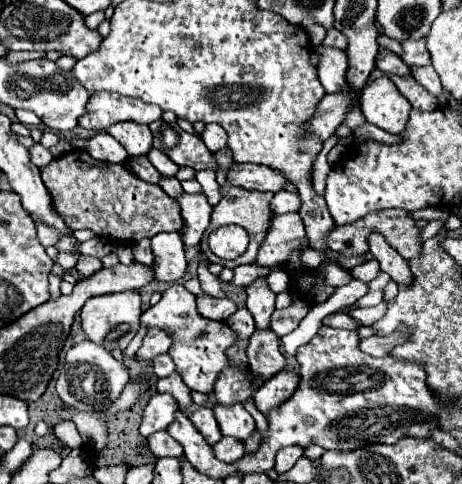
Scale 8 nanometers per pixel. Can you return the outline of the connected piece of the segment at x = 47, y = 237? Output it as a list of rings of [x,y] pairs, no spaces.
[[[37,224],[37,230],[39,230],[39,242],[45,248],[53,246],[57,242],[57,234],[53,232],[53,228],[45,228],[43,224]]]

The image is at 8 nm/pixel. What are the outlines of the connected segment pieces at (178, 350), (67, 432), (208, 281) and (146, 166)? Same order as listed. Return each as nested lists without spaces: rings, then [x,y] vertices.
[[[179,282],[167,288],[161,300],[141,314],[141,326],[161,328],[171,336],[173,344],[169,348],[169,356],[175,362],[177,372],[183,376],[185,384],[195,392],[203,392],[203,394],[213,392],[219,374],[231,364],[227,350],[237,342],[237,332],[233,332],[227,322],[215,322],[203,318],[197,310],[197,296],[191,294]]]
[[[71,420],[57,424],[57,426],[53,428],[53,434],[57,434],[57,436],[61,438],[61,442],[69,444],[71,448],[81,448],[81,446],[83,446],[83,440],[81,440],[81,436],[79,436],[79,432],[77,432],[77,426],[75,426]]]
[[[200,252],[200,264],[198,266],[198,279],[201,280],[201,286],[203,286],[203,290],[207,292],[207,294],[211,294],[211,296],[215,296],[215,298],[227,298],[227,294],[221,290],[221,286],[219,286],[219,280],[211,274],[208,270],[207,258],[206,256]]]
[[[139,156],[139,158],[129,158],[123,166],[127,166],[131,172],[135,172],[139,178],[147,178],[153,184],[159,184],[162,175],[155,170],[155,166],[149,162],[147,156]]]

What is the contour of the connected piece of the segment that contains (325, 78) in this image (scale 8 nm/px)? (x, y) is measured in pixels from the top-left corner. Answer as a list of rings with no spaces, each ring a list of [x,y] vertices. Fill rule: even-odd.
[[[319,44],[317,48],[323,54],[321,64],[317,68],[317,74],[319,74],[319,80],[323,88],[325,88],[325,92],[327,94],[347,92],[349,90],[349,82],[346,80],[348,62],[345,51],[329,48],[329,46],[323,46],[323,44]]]

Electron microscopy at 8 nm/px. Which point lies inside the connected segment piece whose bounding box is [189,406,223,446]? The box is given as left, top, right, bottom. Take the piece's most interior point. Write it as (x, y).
(203, 418)

